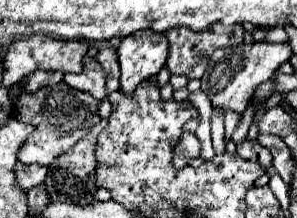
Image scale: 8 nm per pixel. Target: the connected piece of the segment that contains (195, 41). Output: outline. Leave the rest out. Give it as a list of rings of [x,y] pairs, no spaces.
[[[189,27],[169,29],[165,33],[169,39],[167,69],[171,75],[185,75],[189,79],[199,79],[205,73],[205,63],[211,61],[211,53],[219,47],[239,45],[243,37],[215,35],[207,31],[191,31]]]

